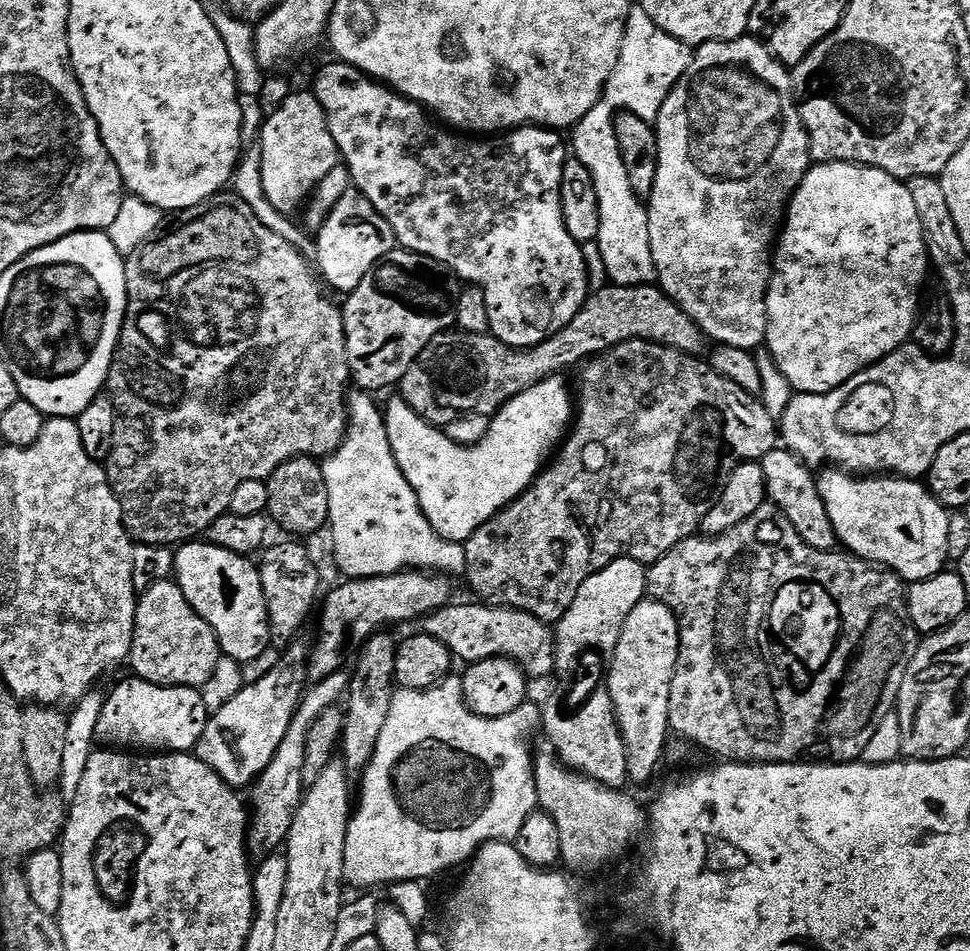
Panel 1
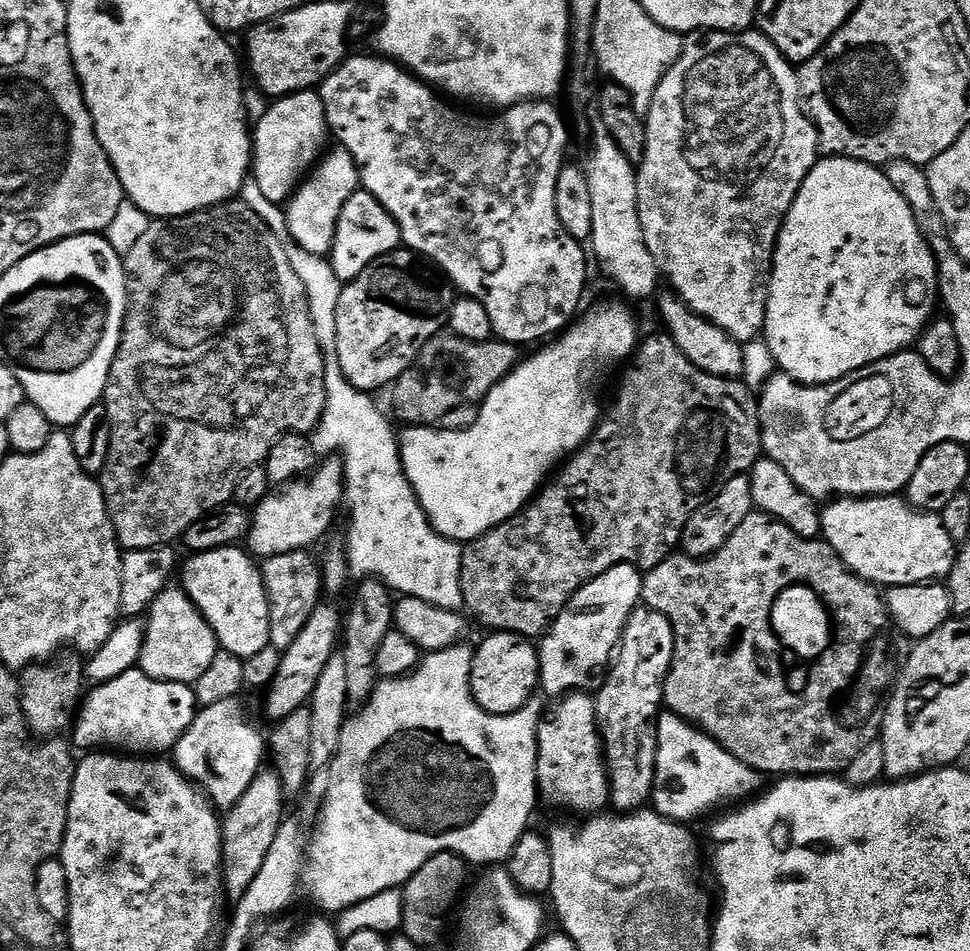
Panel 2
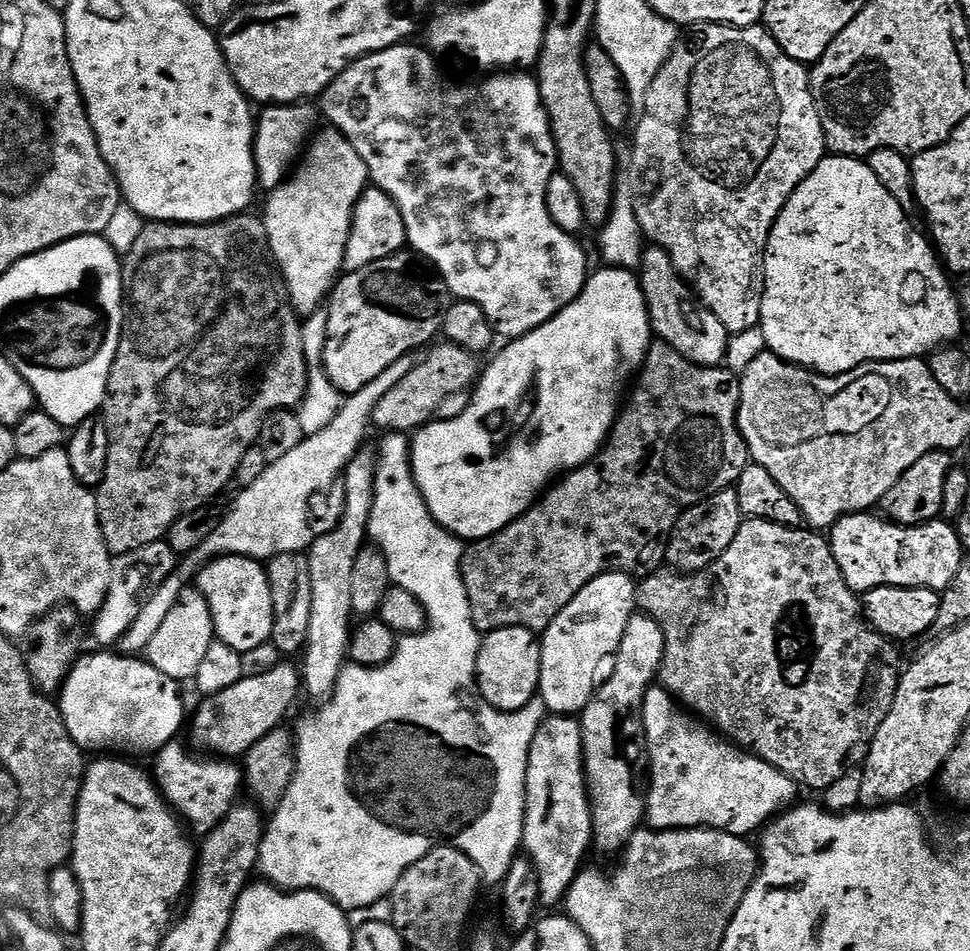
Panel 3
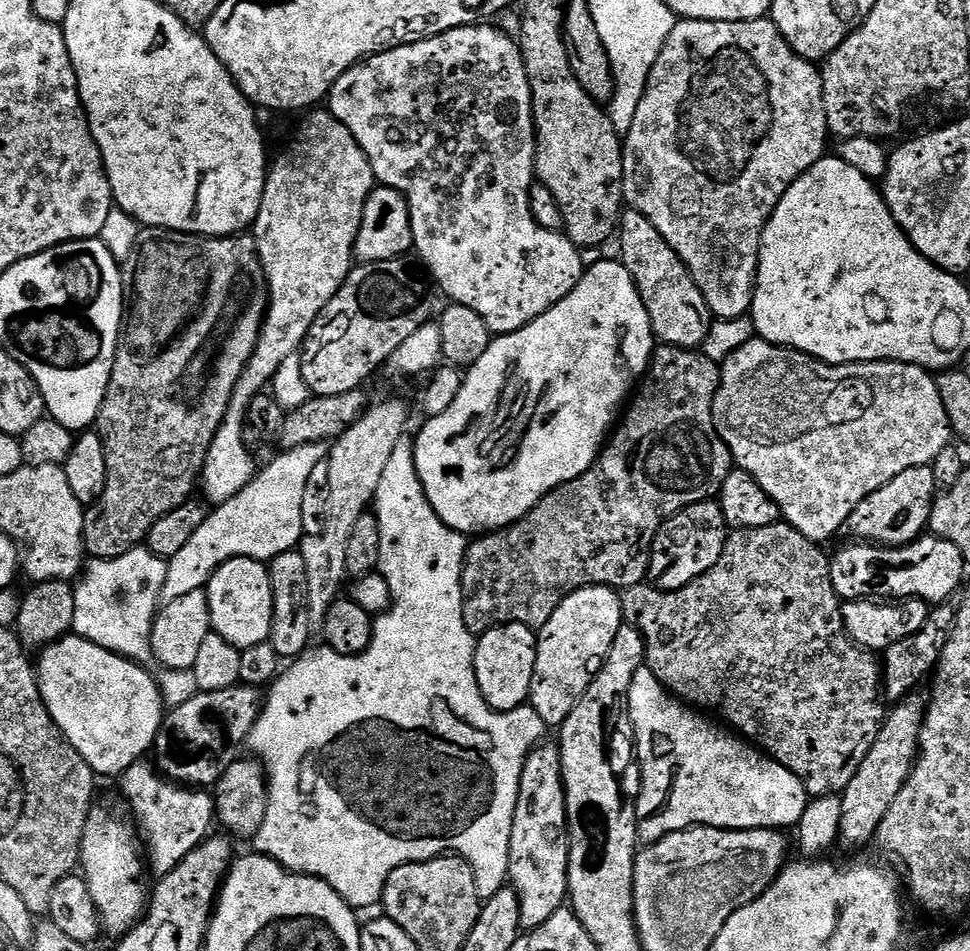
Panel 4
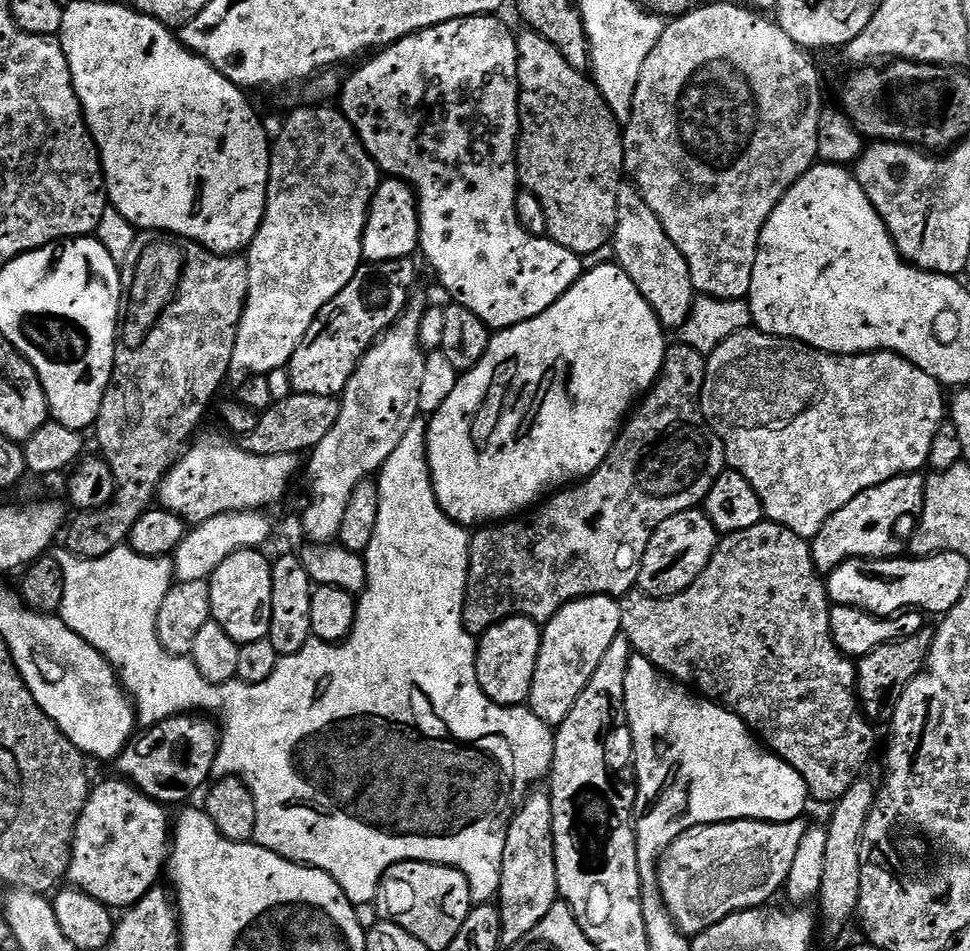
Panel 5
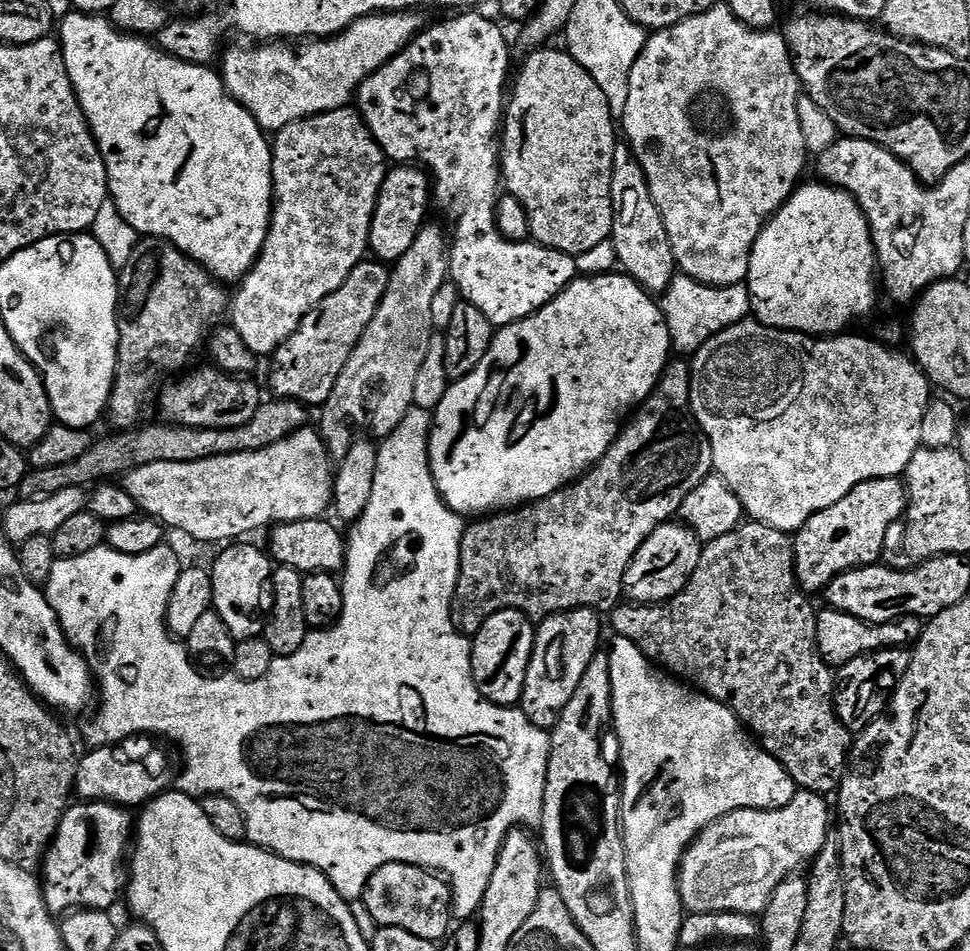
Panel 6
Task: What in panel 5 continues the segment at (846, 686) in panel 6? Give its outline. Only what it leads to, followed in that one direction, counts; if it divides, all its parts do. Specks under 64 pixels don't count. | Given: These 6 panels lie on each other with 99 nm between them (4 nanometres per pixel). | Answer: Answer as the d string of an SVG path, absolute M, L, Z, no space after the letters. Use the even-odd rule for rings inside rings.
M916 630L911 634L901 635L898 640L890 640L880 644L870 654L859 657L856 664L856 694L860 707L865 716L873 722L891 721L892 711L900 696L914 682L914 678L923 670L924 663L928 661L928 651L932 645L933 633L931 631Z

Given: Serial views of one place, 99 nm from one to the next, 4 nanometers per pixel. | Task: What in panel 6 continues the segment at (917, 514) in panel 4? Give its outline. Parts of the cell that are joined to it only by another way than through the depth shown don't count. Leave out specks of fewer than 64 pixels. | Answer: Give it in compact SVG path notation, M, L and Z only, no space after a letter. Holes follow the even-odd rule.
M891 476L862 482L842 502L834 502L834 506L814 514L794 536L796 580L805 593L823 593L842 573L875 565L884 552L892 523L905 515L907 506L905 481Z

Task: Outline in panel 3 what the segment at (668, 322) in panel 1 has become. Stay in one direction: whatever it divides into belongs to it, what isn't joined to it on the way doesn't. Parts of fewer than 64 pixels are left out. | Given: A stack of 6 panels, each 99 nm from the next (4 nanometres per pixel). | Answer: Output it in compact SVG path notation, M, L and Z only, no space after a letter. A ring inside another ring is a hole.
M440 342L429 347L424 354L424 357L416 360L414 370L410 370L410 374L406 374L406 378L402 378L402 382L398 382L398 386L388 391L386 398L382 398L382 402L374 406L371 423L375 427L377 424L378 427L385 428L385 433L412 434L423 428L436 416L438 406L442 406L444 399L450 398L450 394L468 392L482 371L482 364L476 361L479 360L477 353L462 350L462 346L457 344Z

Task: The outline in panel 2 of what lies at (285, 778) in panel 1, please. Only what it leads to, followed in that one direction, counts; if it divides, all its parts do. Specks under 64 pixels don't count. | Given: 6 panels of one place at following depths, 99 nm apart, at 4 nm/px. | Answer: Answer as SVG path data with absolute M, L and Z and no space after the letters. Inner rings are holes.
M262 770L254 778L254 782L250 782L250 790L242 794L242 798L233 808L227 809L222 827L224 890L229 901L240 900L242 894L250 890L250 882L258 878L258 870L262 870L262 862L266 862L266 854L270 854L270 846L274 846L274 838L278 838L278 830L281 824L285 823L284 805L286 799L279 773L275 770Z

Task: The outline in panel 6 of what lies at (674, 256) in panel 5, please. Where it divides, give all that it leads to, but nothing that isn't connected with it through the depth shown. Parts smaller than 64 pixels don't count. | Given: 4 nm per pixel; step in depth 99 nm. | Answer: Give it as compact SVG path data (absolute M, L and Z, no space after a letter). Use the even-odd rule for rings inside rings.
M627 146L617 147L614 166L616 167L612 171L614 222L610 248L616 251L616 256L624 267L621 269L645 292L667 293L678 275L678 265L674 250L670 246L670 238L666 234L666 226L662 222L662 214L658 214L654 198L650 198L650 186L646 182L646 174L642 166L636 163L631 148Z

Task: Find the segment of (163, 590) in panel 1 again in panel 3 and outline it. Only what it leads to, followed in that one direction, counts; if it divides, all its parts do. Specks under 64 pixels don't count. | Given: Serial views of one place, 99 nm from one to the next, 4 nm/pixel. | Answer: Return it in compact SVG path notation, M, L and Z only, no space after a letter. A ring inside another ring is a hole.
M195 587L185 588L178 598L174 610L166 614L162 627L156 631L146 651L146 659L162 674L174 678L177 682L191 681L198 674L198 666L205 661L206 650L216 640L216 627L212 621L212 611L206 598Z

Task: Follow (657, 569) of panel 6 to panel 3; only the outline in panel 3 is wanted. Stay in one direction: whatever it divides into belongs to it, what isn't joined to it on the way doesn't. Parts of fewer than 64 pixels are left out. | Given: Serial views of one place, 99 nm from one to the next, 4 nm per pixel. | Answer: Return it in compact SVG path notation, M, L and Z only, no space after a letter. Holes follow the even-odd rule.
M735 487L722 490L680 515L676 528L668 538L666 560L675 571L681 574L700 572L710 566L734 542L734 534L738 534L742 523L738 494ZM672 563L672 564L671 564Z

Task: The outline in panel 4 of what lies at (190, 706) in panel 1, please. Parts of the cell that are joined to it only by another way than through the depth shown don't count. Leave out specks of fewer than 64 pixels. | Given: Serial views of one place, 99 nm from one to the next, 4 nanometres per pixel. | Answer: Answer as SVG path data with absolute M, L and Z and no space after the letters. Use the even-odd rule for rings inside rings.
M75 634L64 635L56 643L49 644L39 656L40 693L50 710L50 718L54 718L70 746L82 754L97 777L119 778L130 766L141 763L147 752L149 755L153 751L156 736L164 725L166 705L157 677L151 676L145 665L127 660Z

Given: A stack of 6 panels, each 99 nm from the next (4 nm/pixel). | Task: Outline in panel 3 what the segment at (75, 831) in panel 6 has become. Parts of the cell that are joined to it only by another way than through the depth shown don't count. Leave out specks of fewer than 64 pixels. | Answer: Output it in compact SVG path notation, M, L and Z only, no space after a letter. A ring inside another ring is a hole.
M173 742L155 753L154 779L172 811L197 837L203 838L224 821L232 808L237 807L240 794L242 796L242 768L231 759L205 758L185 748L180 742Z

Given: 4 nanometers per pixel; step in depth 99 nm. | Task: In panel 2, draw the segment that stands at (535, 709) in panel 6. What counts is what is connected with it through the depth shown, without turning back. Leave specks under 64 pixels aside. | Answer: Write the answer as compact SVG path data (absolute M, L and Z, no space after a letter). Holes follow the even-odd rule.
M619 564L578 589L572 601L562 610L559 618L550 625L538 644L540 654L539 687L545 697L559 698L570 692L591 689L592 672L598 671L600 667L603 669L619 649L626 622L633 610L641 603L640 591L643 585L644 578L641 569L634 564Z

